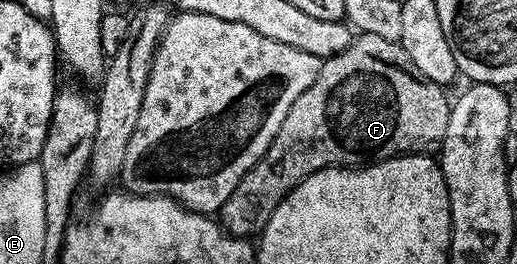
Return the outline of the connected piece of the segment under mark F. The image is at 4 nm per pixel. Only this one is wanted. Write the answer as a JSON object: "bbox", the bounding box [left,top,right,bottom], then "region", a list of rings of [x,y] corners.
{"bbox":[219,33,451,240],"region":[[[358,33],[356,37],[354,37],[351,45],[343,52],[339,52],[335,56],[331,56],[322,61],[319,76],[315,76],[315,84],[311,84],[311,88],[307,88],[307,92],[303,92],[303,96],[299,96],[299,100],[295,100],[295,104],[291,104],[291,112],[287,112],[287,116],[283,116],[283,124],[279,128],[279,132],[275,132],[275,140],[271,140],[271,144],[267,148],[265,155],[245,173],[243,180],[239,180],[239,184],[235,184],[235,192],[231,192],[231,196],[227,196],[227,200],[221,205],[219,211],[219,221],[221,225],[224,226],[228,234],[234,234],[236,238],[253,240],[260,235],[261,231],[267,228],[267,224],[271,220],[275,208],[279,208],[281,201],[283,201],[296,186],[303,184],[303,180],[307,180],[307,176],[311,176],[323,168],[327,168],[328,166],[357,168],[362,164],[372,164],[376,161],[382,162],[388,158],[397,158],[401,154],[436,155],[438,151],[440,151],[443,140],[447,136],[447,120],[449,119],[451,102],[450,99],[445,99],[445,93],[446,91],[442,89],[442,87],[431,80],[427,80],[427,76],[423,76],[423,72],[419,72],[419,68],[415,68],[411,56],[407,56],[407,52],[403,49],[400,42],[383,40],[383,36],[371,36],[370,34]]]}

